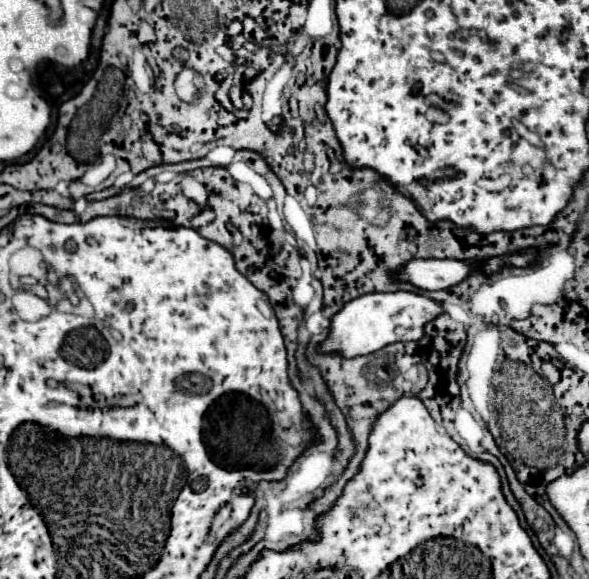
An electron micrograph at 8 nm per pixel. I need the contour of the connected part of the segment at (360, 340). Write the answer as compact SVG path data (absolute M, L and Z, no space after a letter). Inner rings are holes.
M411 291L395 293L369 293L349 301L331 319L331 333L319 347L323 353L339 351L343 357L357 357L379 351L385 345L397 341L419 341L425 337L425 325L443 313L443 305Z

